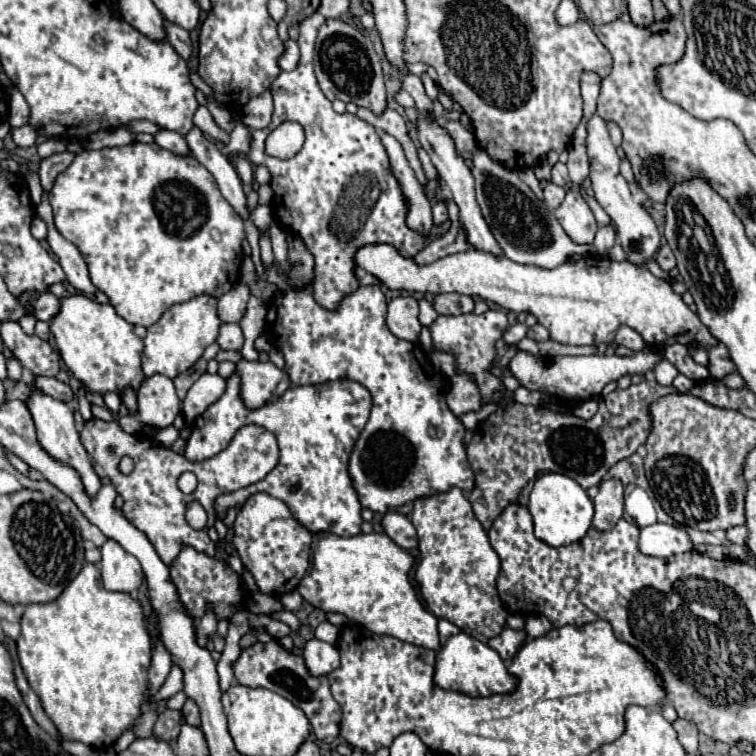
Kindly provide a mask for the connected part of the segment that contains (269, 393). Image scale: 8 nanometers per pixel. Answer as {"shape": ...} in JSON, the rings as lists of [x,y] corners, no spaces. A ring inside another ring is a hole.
{"shape":[[[240,359],[236,371],[242,377],[242,399],[250,409],[276,401],[290,387],[288,373],[278,369],[272,361],[262,363]]]}

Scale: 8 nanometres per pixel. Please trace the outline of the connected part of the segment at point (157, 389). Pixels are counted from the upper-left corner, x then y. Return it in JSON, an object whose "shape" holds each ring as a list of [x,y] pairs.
{"shape":[[[148,377],[138,389],[138,421],[154,431],[166,429],[180,415],[180,399],[168,377]]]}

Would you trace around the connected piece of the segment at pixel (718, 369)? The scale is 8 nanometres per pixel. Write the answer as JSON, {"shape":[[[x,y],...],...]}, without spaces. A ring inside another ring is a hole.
{"shape":[[[716,343],[714,347],[710,347],[708,349],[708,371],[710,371],[710,375],[712,377],[716,377],[716,379],[722,379],[722,377],[726,377],[728,373],[734,373],[736,369],[734,369],[734,363],[730,361],[730,355],[728,355],[728,351],[726,351],[726,347],[722,345],[722,343]]]}

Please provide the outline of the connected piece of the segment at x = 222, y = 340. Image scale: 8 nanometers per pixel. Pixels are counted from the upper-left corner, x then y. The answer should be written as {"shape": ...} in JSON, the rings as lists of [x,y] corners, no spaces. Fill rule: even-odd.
{"shape":[[[222,323],[220,325],[220,335],[218,335],[218,345],[226,351],[240,351],[244,345],[244,335],[240,325],[234,323]]]}

